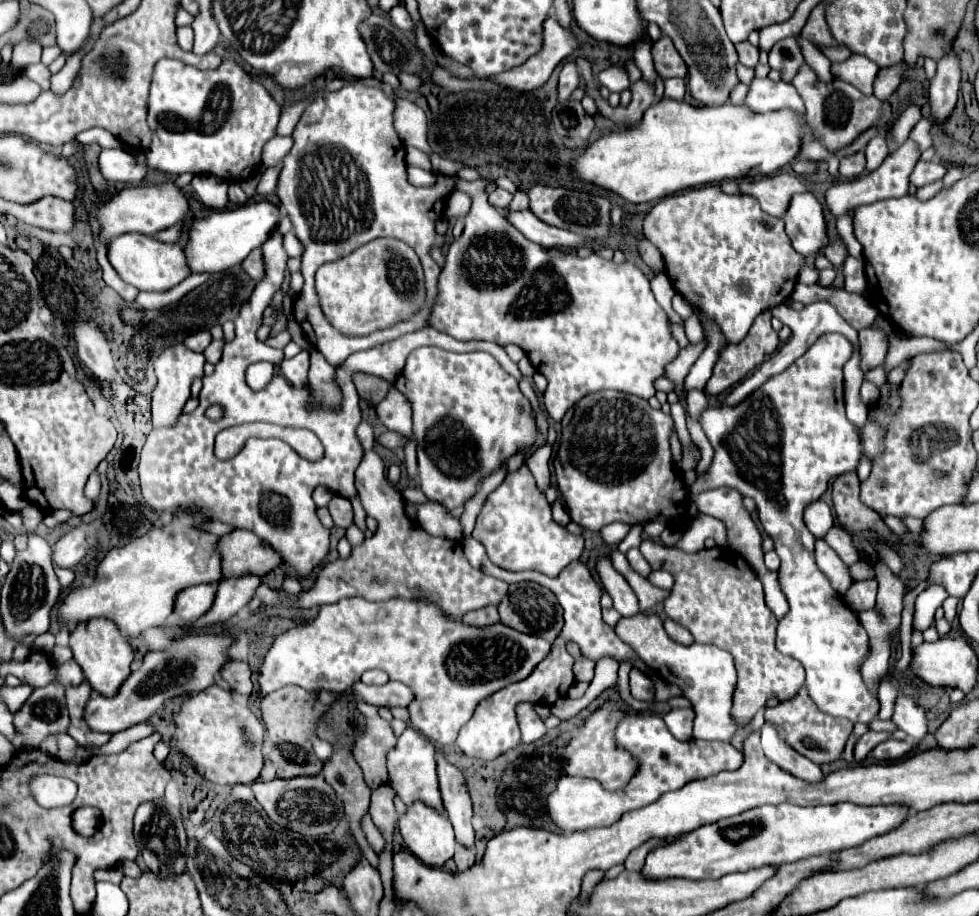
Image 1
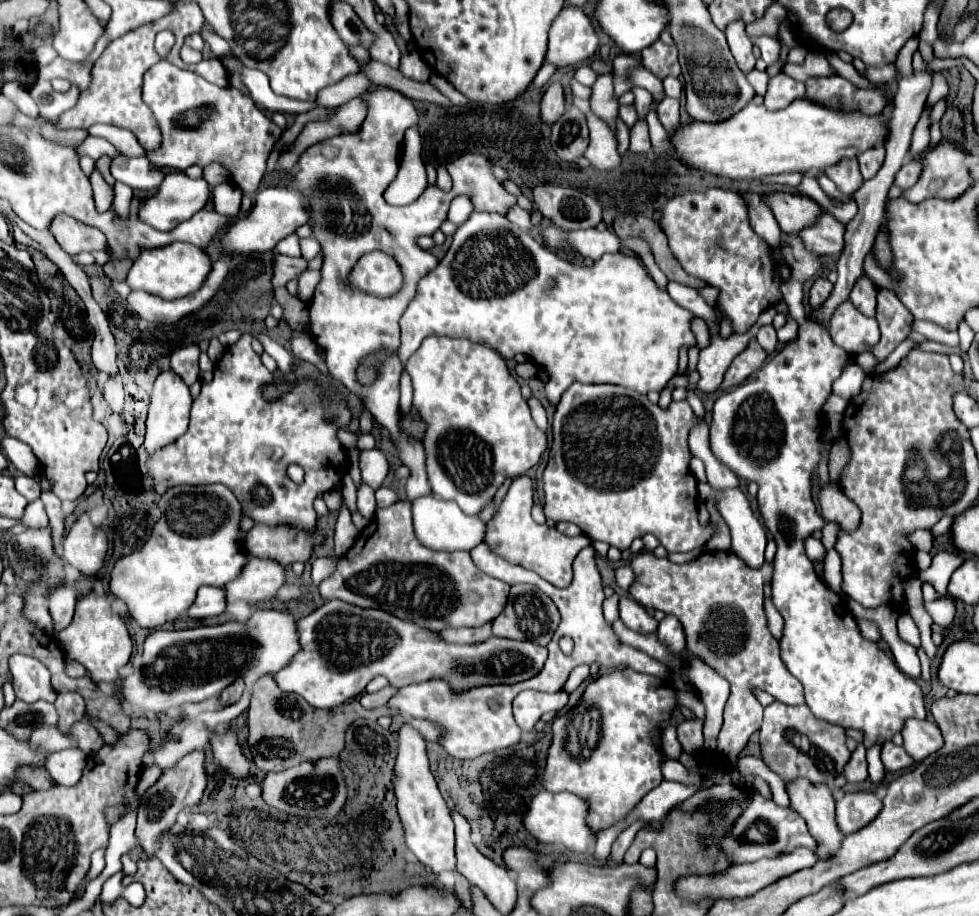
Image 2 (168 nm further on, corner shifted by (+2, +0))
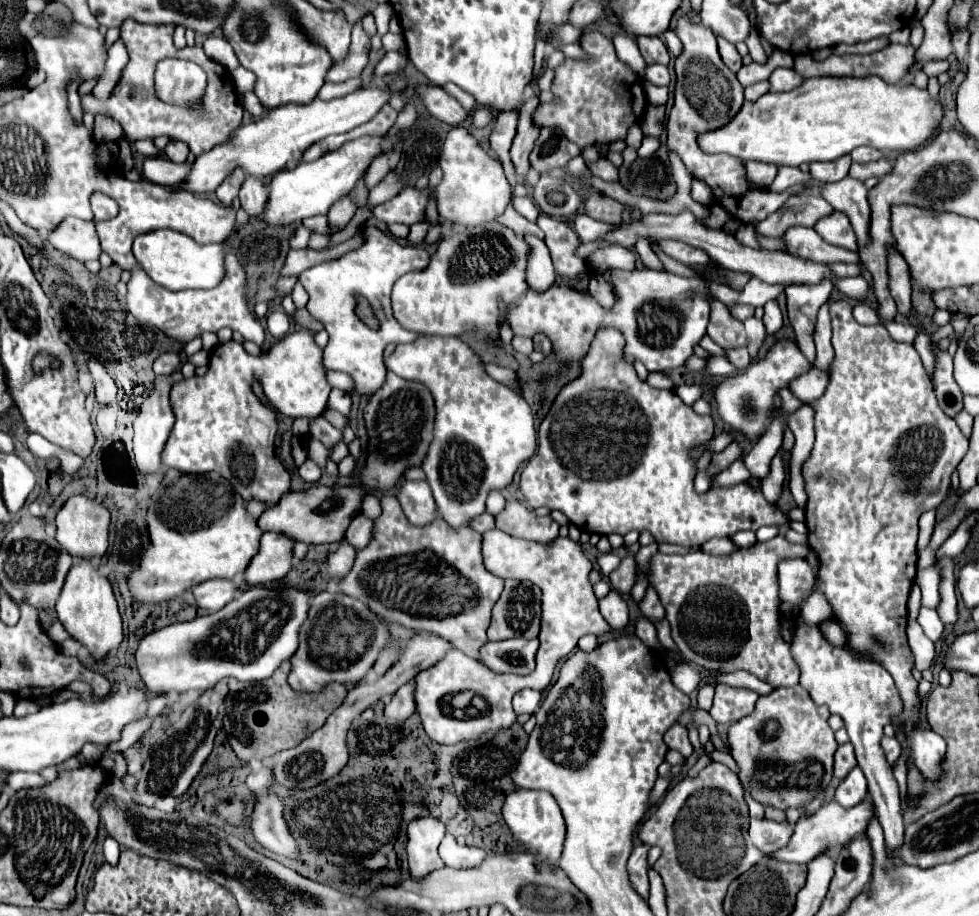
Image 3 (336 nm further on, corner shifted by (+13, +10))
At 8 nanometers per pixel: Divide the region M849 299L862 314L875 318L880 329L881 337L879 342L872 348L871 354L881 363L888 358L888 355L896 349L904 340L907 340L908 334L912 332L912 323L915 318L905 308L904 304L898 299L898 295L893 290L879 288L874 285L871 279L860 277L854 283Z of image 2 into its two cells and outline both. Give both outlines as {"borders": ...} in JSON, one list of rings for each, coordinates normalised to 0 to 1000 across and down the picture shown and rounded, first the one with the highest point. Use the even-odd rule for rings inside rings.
{"borders":[[[[878,302],[872,309],[867,326],[880,343],[894,347],[896,342],[897,316],[890,305]]],[[[898,314],[894,349],[900,368],[889,384],[900,396],[919,374],[926,371],[927,365],[933,361],[932,353],[935,347],[919,330],[912,317]]]]}

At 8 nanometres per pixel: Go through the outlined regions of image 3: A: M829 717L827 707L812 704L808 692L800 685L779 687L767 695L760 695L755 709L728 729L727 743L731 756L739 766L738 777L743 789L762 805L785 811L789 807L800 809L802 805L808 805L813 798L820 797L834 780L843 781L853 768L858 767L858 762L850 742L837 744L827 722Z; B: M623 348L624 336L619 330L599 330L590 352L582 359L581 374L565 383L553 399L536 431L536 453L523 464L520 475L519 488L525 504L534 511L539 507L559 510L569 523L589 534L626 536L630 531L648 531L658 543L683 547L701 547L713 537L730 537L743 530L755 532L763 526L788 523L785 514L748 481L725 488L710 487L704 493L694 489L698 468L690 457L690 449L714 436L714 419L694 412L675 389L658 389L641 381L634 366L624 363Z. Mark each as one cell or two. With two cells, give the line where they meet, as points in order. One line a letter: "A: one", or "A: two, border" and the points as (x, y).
A: two, border (838, 745), (833, 754), (833, 776), (835, 779)
B: one

